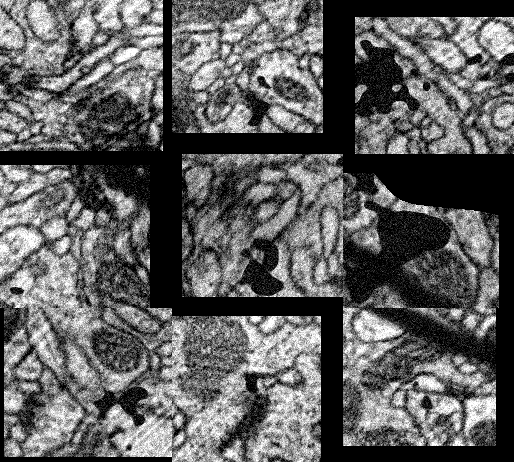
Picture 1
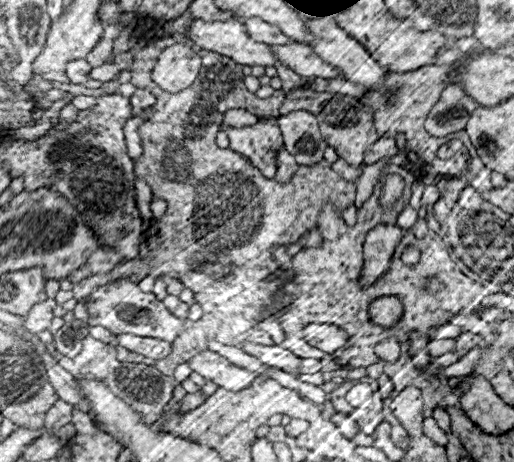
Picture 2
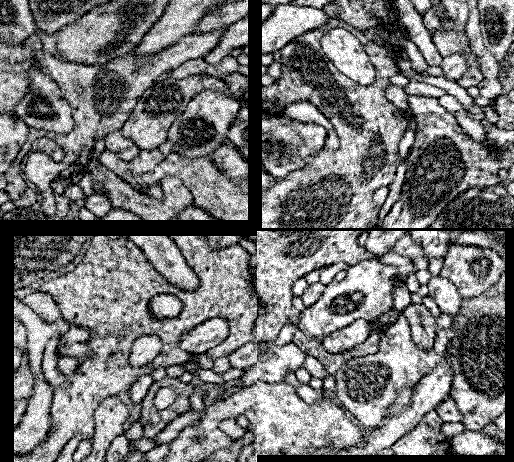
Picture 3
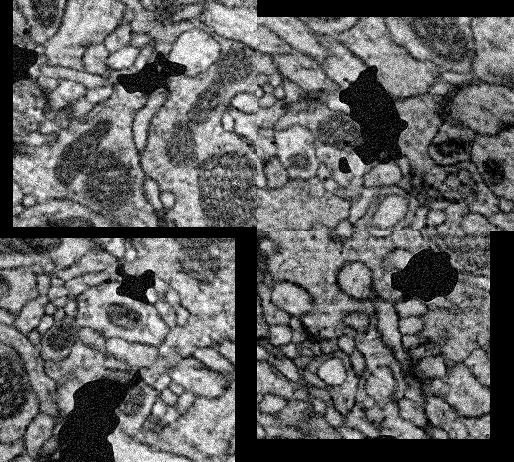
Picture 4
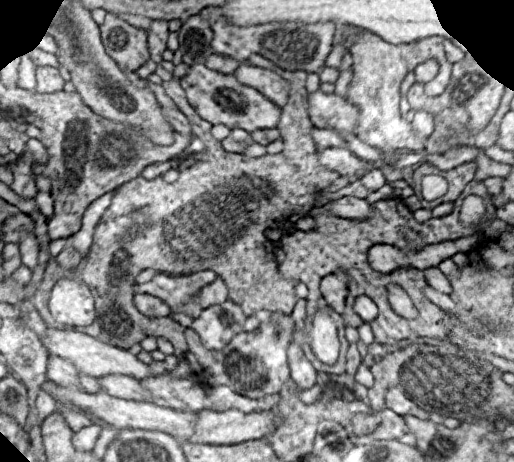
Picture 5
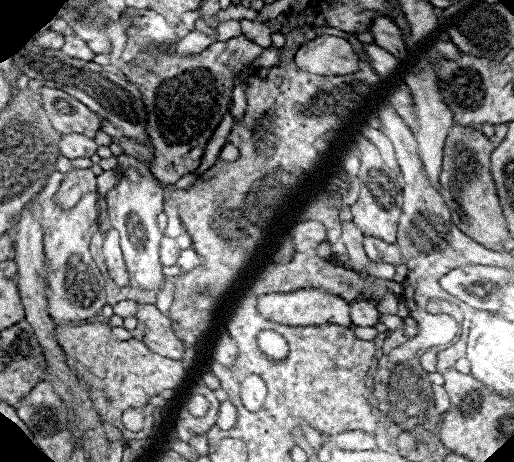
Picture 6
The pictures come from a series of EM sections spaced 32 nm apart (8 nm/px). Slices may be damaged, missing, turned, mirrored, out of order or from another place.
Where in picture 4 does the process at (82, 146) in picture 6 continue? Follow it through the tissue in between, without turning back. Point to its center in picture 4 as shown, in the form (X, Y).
(27, 321)

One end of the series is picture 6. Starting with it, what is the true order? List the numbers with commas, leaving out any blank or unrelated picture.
6, 3, 1, 2, 4, 5

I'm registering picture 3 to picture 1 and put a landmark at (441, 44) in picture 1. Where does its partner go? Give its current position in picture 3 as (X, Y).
(256, 347)

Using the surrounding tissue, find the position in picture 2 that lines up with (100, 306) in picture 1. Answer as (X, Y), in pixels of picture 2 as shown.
(474, 259)

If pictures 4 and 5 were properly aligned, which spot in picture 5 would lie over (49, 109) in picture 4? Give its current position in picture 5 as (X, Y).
(24, 159)

